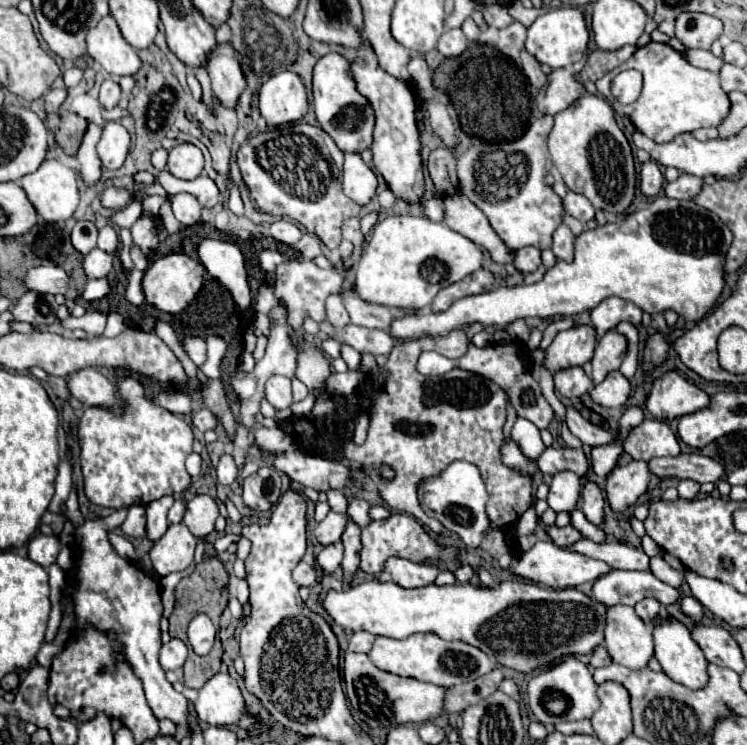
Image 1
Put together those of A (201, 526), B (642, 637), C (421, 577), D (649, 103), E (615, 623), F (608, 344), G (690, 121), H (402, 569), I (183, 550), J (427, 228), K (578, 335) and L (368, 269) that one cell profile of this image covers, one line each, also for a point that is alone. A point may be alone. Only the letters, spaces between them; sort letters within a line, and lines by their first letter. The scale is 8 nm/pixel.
A
B E
C H
D G
F
I
J L
K

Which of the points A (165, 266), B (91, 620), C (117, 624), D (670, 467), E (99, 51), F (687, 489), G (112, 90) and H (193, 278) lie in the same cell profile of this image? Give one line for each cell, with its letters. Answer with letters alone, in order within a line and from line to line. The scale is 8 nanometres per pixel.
A H
B C
D
E
F
G

